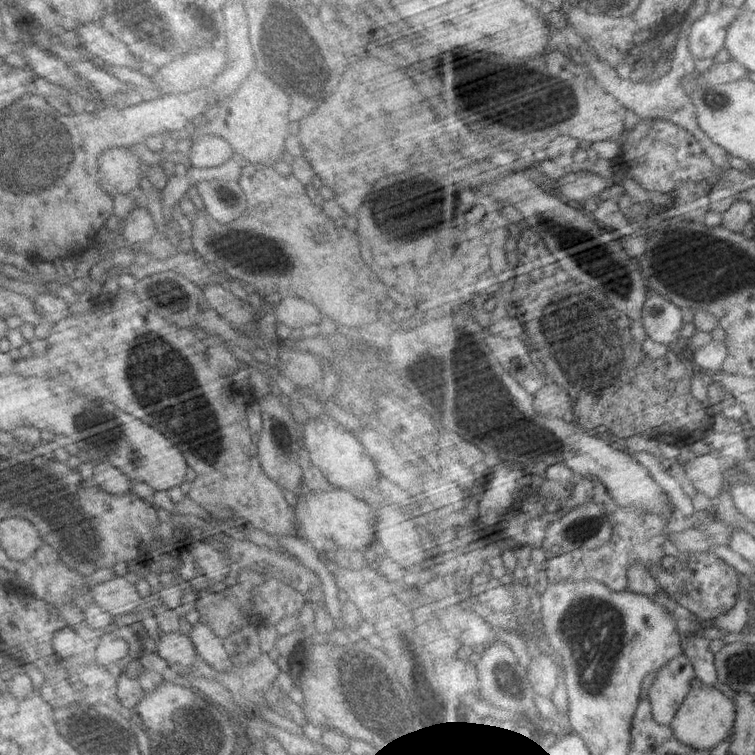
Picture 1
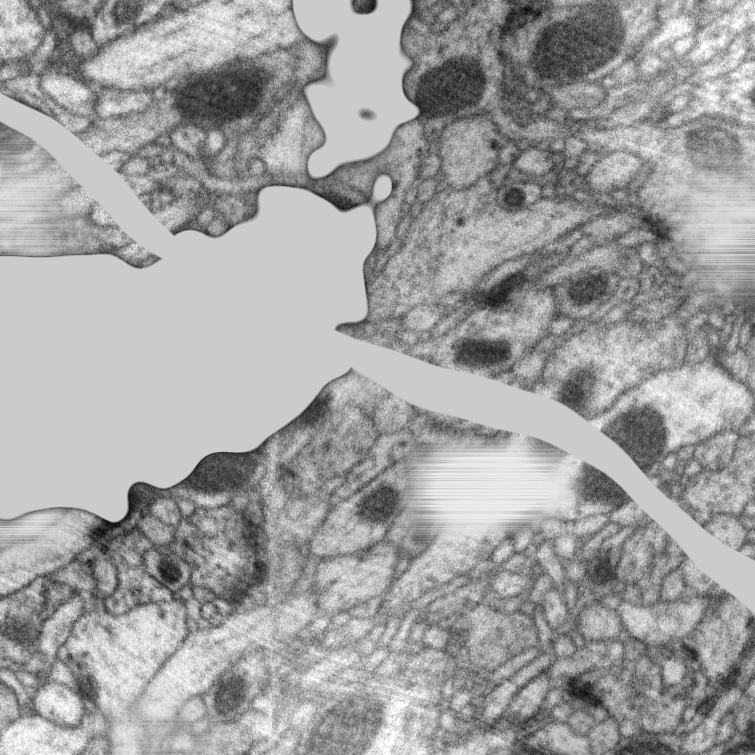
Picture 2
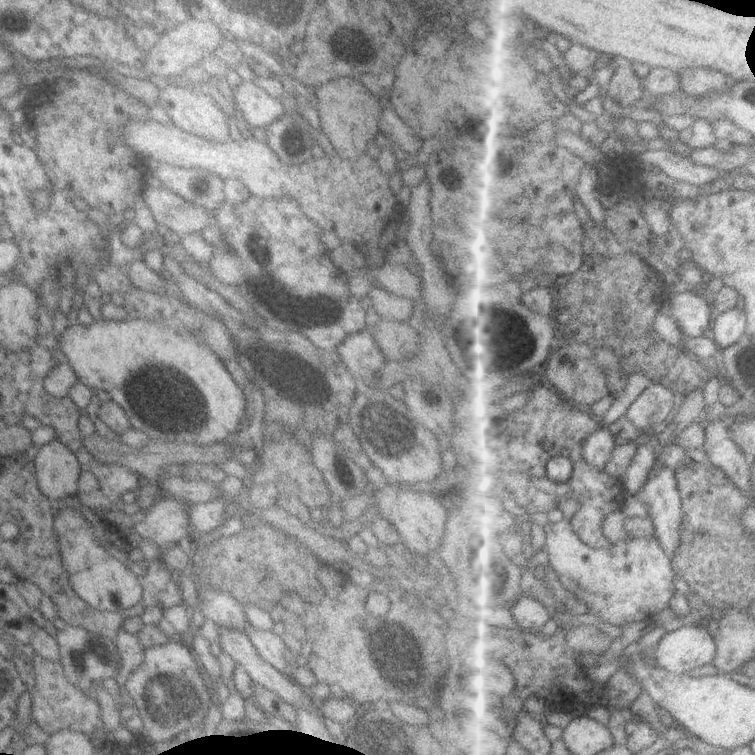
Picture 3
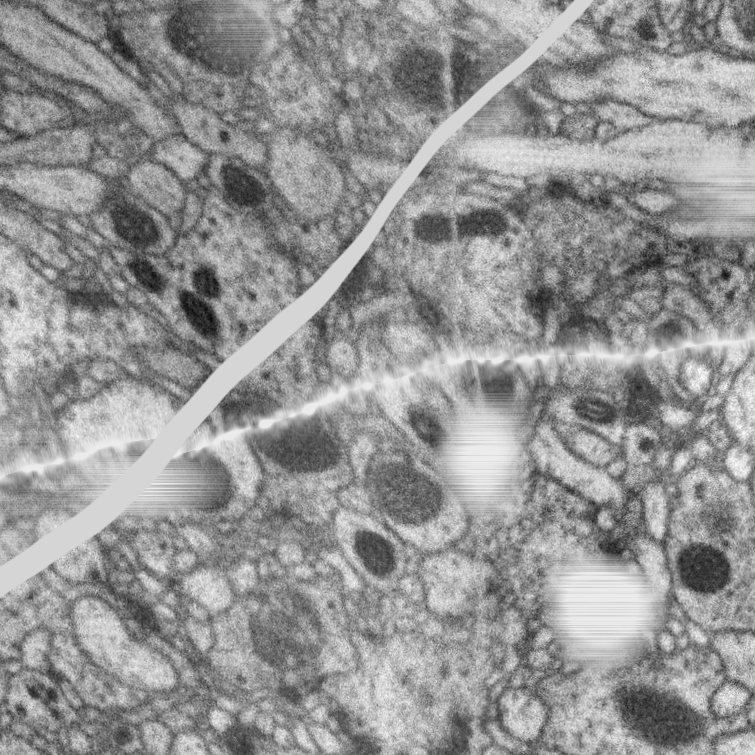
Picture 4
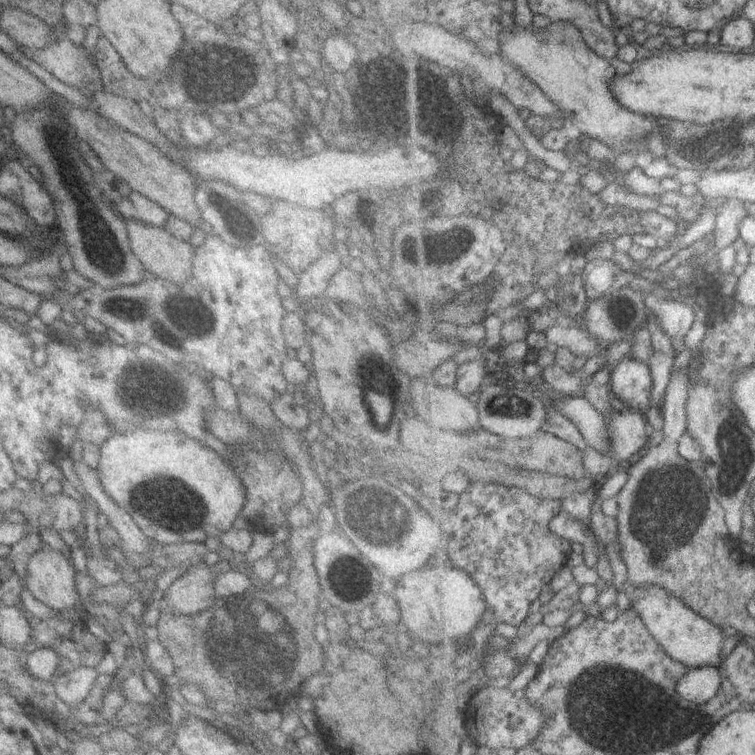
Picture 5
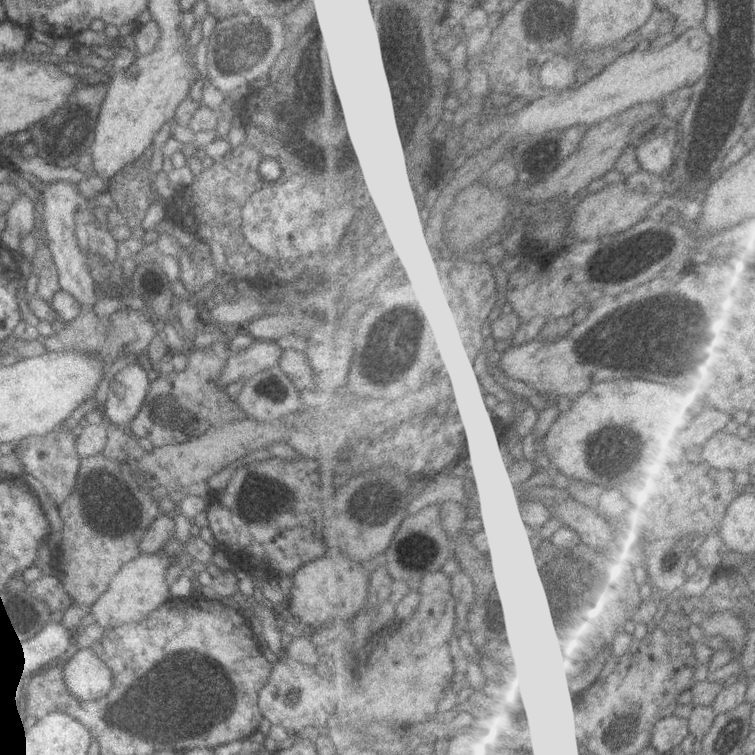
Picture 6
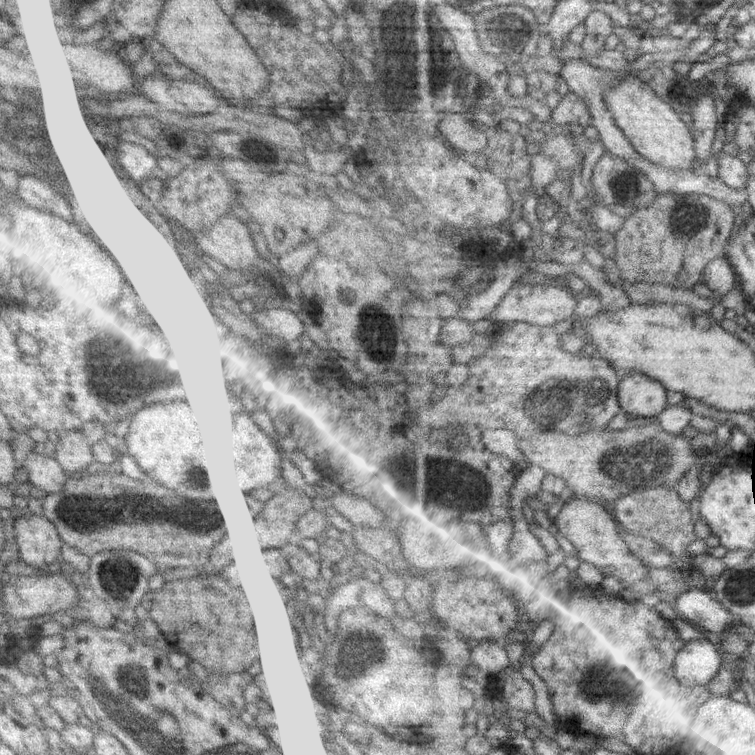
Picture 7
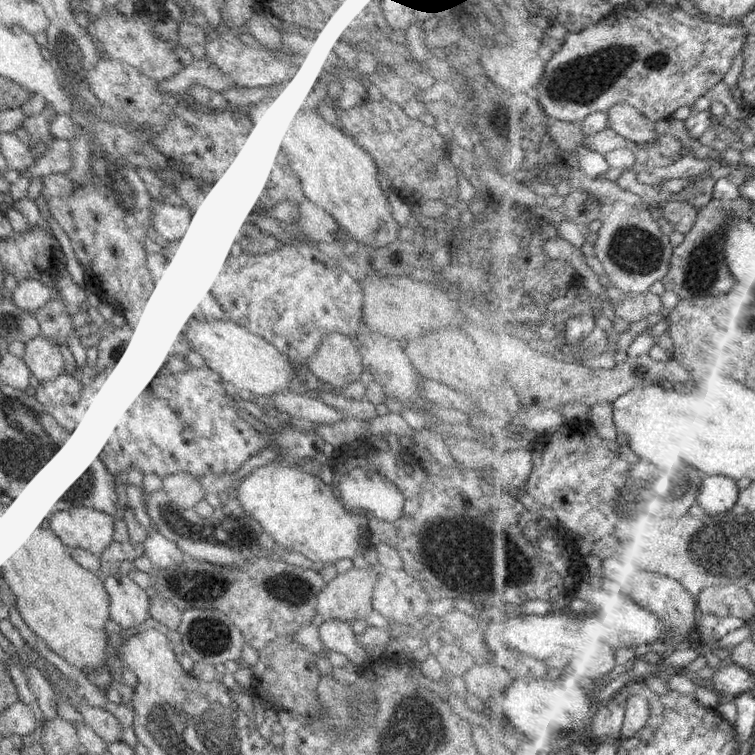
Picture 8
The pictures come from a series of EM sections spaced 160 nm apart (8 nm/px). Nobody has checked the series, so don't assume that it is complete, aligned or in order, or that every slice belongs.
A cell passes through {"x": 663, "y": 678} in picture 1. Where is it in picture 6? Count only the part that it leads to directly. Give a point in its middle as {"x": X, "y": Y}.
{"x": 84, "y": 676}

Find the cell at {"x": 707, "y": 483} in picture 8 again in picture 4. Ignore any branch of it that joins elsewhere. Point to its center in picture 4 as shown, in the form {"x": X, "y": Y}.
{"x": 696, "y": 374}

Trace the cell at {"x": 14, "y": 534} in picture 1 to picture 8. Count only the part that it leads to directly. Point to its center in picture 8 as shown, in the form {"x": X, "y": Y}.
{"x": 129, "y": 605}

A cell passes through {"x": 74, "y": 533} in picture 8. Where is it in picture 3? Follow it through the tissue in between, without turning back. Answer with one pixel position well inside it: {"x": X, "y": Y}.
{"x": 10, "y": 317}

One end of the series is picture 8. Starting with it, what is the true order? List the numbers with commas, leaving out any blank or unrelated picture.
8, 7, 6, 5, 4, 3, 2, 1

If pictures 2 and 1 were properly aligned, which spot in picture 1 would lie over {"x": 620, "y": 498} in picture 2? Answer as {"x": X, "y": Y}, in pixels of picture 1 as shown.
{"x": 114, "y": 470}

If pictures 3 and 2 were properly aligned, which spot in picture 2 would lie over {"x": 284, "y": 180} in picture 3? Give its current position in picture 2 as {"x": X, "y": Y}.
{"x": 512, "y": 226}

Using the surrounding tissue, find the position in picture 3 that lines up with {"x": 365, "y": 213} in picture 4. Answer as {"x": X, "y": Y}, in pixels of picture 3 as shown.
{"x": 415, "y": 168}

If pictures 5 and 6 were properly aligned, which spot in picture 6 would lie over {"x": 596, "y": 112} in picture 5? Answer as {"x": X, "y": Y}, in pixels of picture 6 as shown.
{"x": 149, "y": 103}

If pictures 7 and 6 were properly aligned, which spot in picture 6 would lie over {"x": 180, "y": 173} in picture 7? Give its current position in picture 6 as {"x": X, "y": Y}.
{"x": 623, "y": 160}

